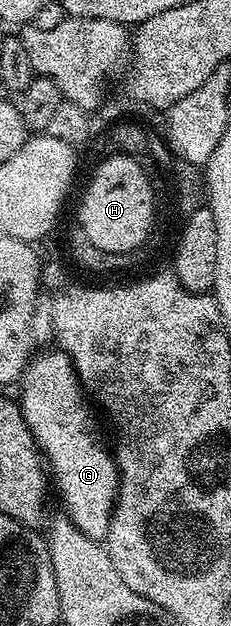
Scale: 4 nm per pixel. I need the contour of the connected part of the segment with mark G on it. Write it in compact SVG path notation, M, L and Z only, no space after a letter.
M50 350L39 351L42 353L39 356L37 353L22 373L22 413L48 465L53 487L54 484L58 487L58 496L66 507L65 515L81 532L102 542L118 500L118 461L113 451L102 445L102 436L86 405L78 370L70 357L61 350L46 351Z

